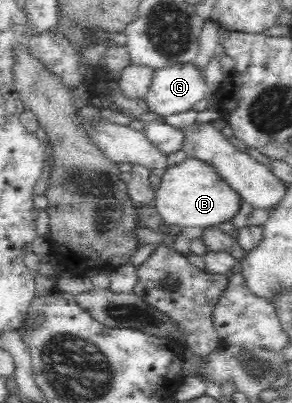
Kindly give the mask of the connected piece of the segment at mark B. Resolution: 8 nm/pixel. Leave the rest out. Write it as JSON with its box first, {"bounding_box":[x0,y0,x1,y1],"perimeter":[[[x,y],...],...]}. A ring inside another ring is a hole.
{"bounding_box":[154,157,241,232],"perimeter":[[[187,157],[174,166],[166,167],[155,192],[154,203],[163,221],[193,232],[231,221],[241,209],[237,191],[226,183],[215,166],[195,157]]]}

